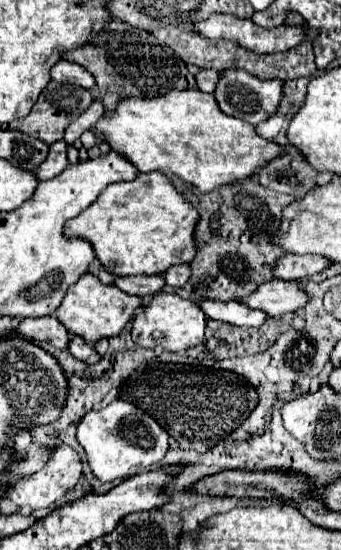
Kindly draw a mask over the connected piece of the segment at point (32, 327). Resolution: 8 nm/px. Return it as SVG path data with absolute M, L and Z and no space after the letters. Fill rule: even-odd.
M42 316L42 318L24 318L16 334L20 334L26 340L32 342L48 342L54 348L66 348L68 346L68 330L62 326L62 322L54 316Z

